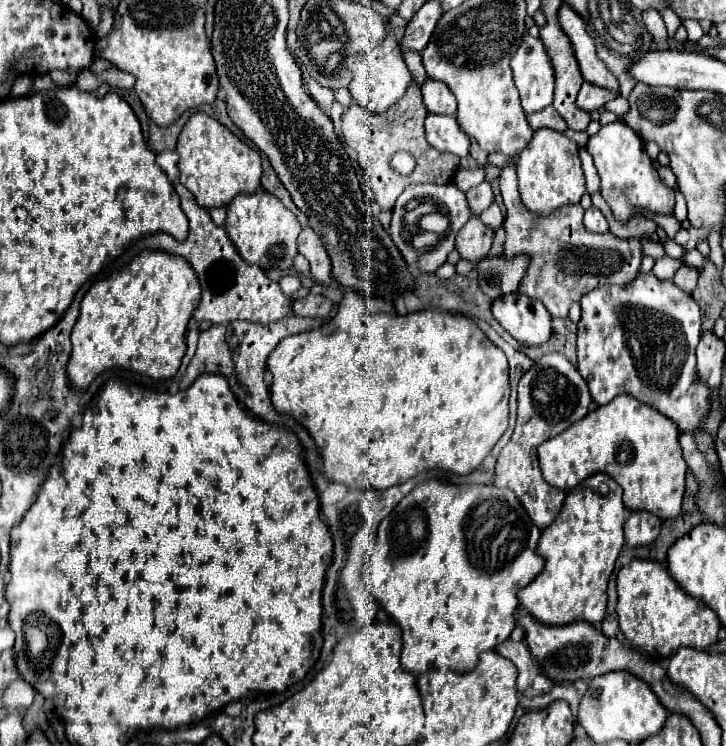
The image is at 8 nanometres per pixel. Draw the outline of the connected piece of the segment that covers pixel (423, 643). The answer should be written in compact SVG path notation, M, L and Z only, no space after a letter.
M427 480L423 484L417 484L397 506L395 510L379 524L379 534L377 534L377 546L375 554L369 560L369 576L367 576L367 586L371 596L387 610L387 614L401 626L403 630L403 652L401 652L401 664L405 666L407 672L413 674L423 674L431 668L445 668L445 670L455 670L455 672L469 672L475 668L479 654L485 650L493 650L497 644L509 638L511 630L515 628L515 610L519 606L517 592L527 586L543 568L543 558L535 552L535 546L539 542L541 530L529 520L525 508L517 500L517 496L505 488L497 488L493 484L483 486L483 484L443 484L439 480Z

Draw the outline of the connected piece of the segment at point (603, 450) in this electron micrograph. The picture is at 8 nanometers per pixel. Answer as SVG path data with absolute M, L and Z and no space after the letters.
M629 394L615 396L609 404L597 406L585 416L585 420L579 420L573 428L567 428L561 436L555 436L553 440L547 440L541 444L539 452L539 466L543 472L543 478L553 484L559 490L573 490L581 480L603 472L613 476L617 484L623 488L623 504L629 510L647 510L659 516L661 520L675 518L681 512L683 492L685 492L685 472L687 464L681 456L679 446L679 428L669 420L667 416L661 416L661 412L649 408L647 404L637 404L637 400Z

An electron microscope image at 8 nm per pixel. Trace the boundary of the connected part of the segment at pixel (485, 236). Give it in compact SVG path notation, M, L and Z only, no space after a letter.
M471 218L469 224L465 224L457 234L457 252L461 254L461 258L477 262L489 252L491 242L493 230L485 228L479 218Z

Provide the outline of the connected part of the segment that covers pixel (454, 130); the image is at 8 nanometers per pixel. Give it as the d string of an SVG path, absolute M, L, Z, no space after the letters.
M427 114L425 120L427 140L433 148L441 152L451 152L459 158L469 154L469 136L461 130L457 116L441 116L441 114Z

